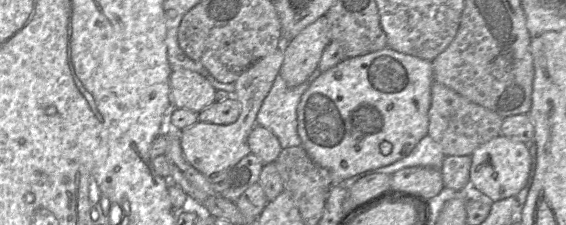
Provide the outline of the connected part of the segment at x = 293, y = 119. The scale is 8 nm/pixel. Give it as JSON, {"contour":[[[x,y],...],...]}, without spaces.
{"contour":[[[316,68],[306,81],[296,87],[288,87],[278,74],[263,100],[256,117],[257,124],[277,136],[283,149],[301,146],[297,132],[297,107],[304,92],[321,73]]]}

